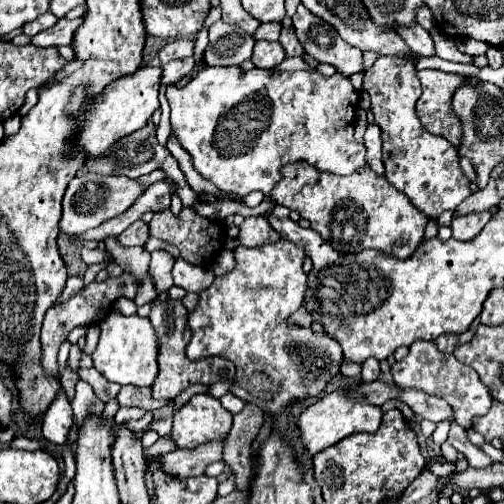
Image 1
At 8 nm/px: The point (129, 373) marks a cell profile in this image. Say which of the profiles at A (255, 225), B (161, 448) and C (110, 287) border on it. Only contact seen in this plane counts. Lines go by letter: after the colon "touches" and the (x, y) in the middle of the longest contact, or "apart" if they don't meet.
A: apart
B: apart
C: touches (105, 315)

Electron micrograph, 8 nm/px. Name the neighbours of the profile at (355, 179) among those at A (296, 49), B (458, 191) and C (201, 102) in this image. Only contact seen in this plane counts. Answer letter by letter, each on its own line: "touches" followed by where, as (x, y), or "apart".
A: apart
B: touches (406, 197)
C: touches (314, 167)

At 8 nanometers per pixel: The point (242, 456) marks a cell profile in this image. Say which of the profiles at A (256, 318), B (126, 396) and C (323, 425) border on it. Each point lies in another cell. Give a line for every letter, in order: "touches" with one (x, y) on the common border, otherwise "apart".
A: touches (256, 405)
B: apart
C: apart

